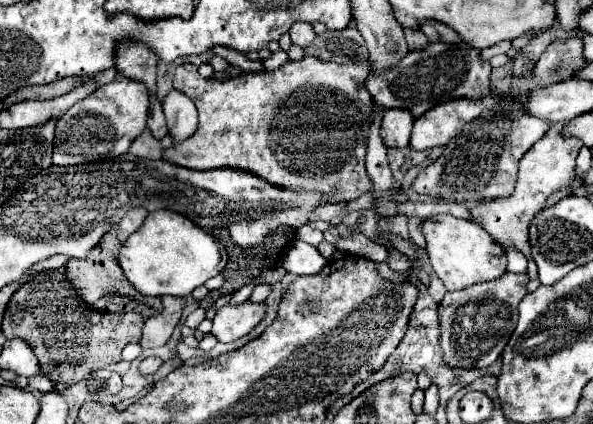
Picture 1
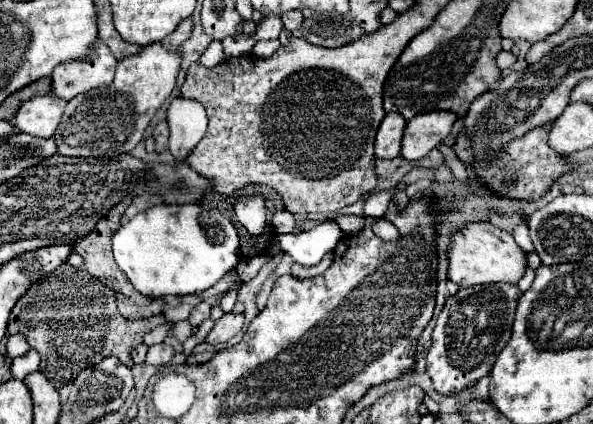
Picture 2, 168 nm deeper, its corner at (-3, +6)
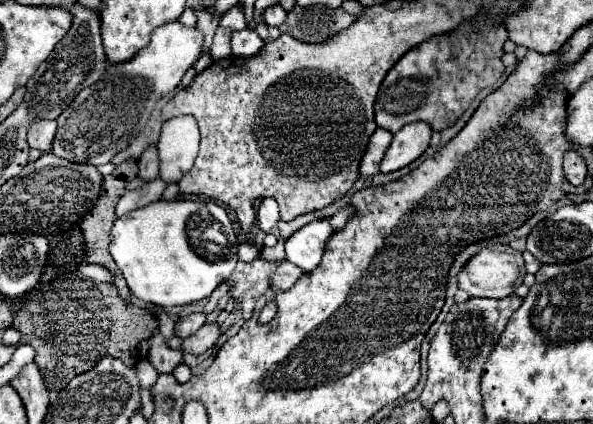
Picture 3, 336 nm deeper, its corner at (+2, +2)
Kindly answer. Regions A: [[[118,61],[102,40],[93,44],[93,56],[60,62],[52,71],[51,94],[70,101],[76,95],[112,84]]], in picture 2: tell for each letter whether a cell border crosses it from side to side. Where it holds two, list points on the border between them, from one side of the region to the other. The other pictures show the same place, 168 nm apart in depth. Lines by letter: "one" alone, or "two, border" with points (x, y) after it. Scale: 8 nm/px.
A: one

